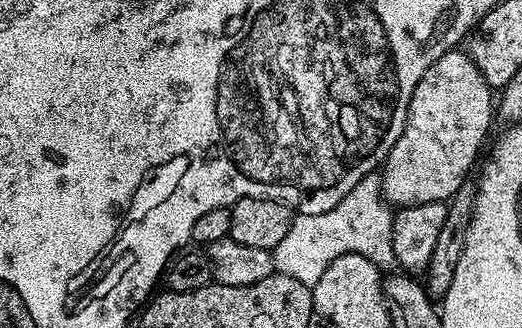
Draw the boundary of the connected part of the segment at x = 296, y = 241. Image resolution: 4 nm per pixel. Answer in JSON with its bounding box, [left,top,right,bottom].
[271,173,394,289]

